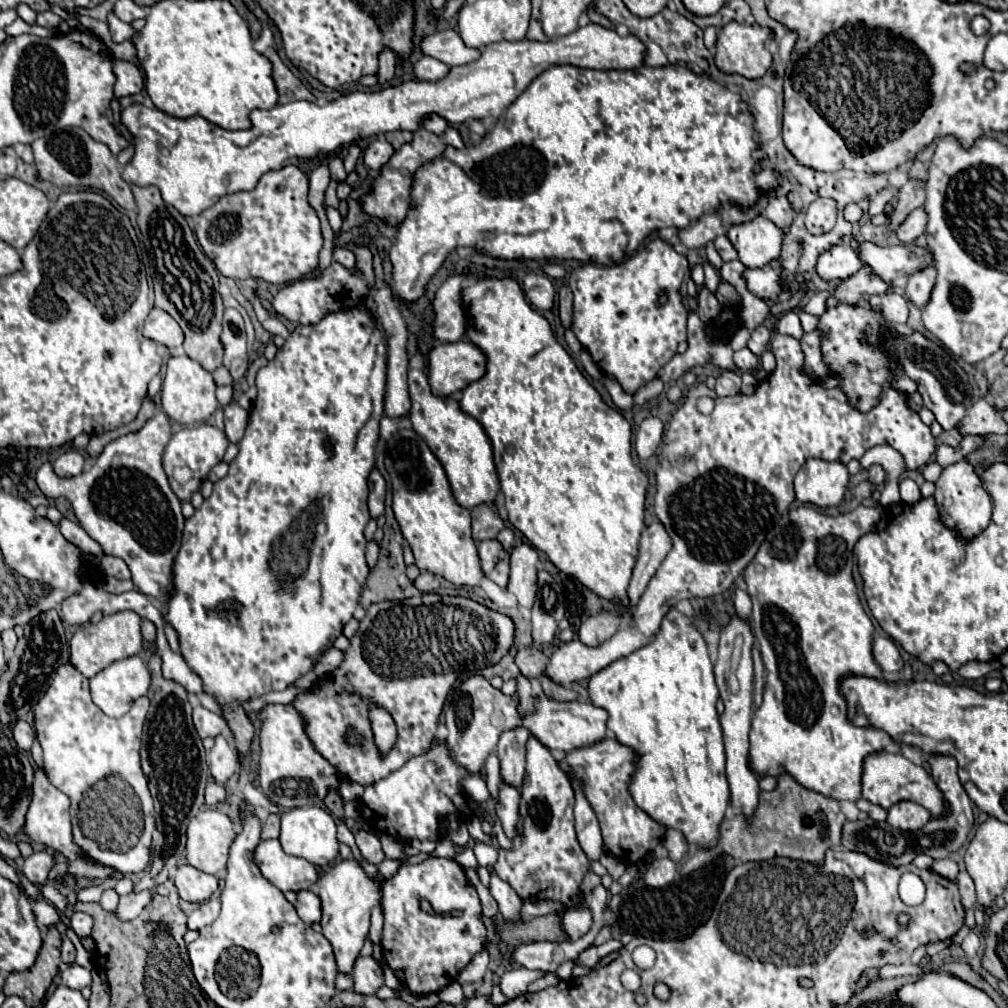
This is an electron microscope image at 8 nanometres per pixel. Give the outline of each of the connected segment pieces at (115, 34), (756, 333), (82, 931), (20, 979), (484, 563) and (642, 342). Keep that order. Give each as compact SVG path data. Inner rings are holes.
M109 14L109 16L107 16L107 24L109 24L109 32L111 32L113 42L123 42L123 40L129 40L129 38L135 34L135 30L133 30L129 24L121 22L115 14Z
M759 326L759 328L753 330L747 348L749 348L753 354L761 356L761 354L769 348L769 342L771 342L771 332L769 332L765 326Z
M73 912L71 916L71 928L75 930L75 934L79 938L85 938L91 934L91 928L93 928L93 918L85 912Z
M51 926L43 938L43 946L37 962L25 972L11 972L7 976L3 986L5 996L15 994L15 996L21 996L31 1006L39 1004L59 970L59 962L61 962L59 944L61 944L59 930Z
M483 540L477 546L479 552L479 560L481 560L481 568L485 572L485 576L495 568L495 564L503 558L509 558L509 554L501 548L501 544L497 540Z
M653 240L622 262L603 266L583 264L577 272L569 274L569 286L575 296L571 330L601 372L613 376L627 394L635 394L641 386L653 380L661 366L665 366L677 354L679 342L687 340L687 310L679 291L687 270L689 264L685 256L677 254L667 242ZM661 290L665 290L669 298L665 306L657 306L657 296Z

